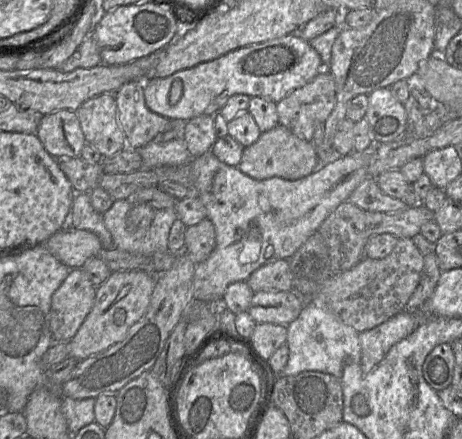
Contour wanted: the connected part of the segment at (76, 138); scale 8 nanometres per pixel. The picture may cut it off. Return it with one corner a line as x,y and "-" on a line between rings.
60,110
44,115
36,135
45,150
56,159
80,157
86,144
76,111

